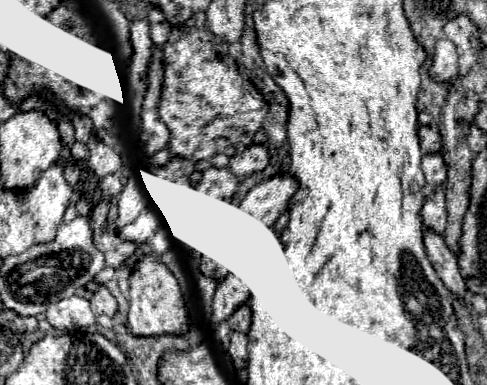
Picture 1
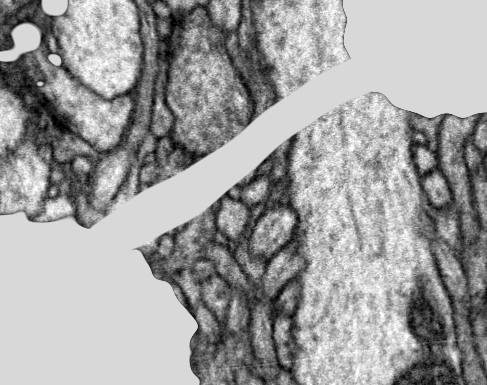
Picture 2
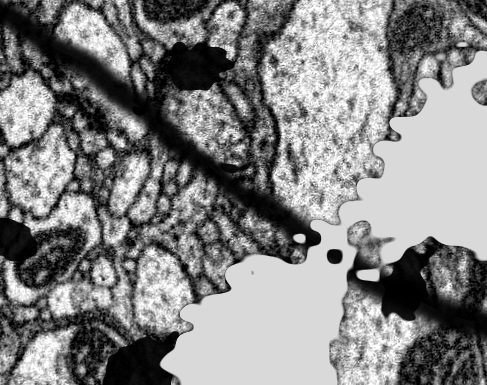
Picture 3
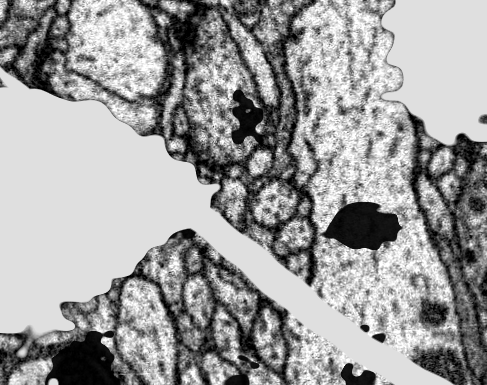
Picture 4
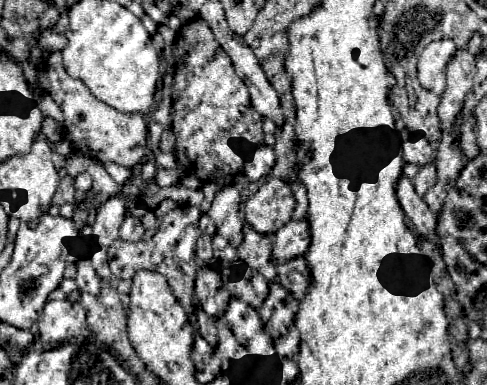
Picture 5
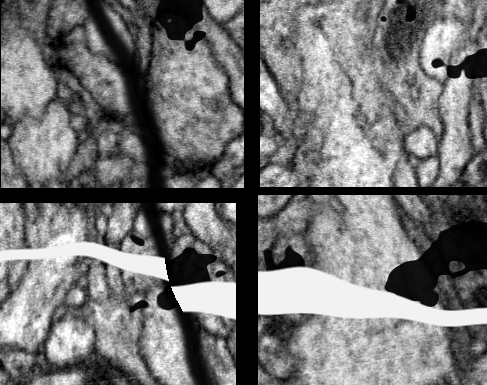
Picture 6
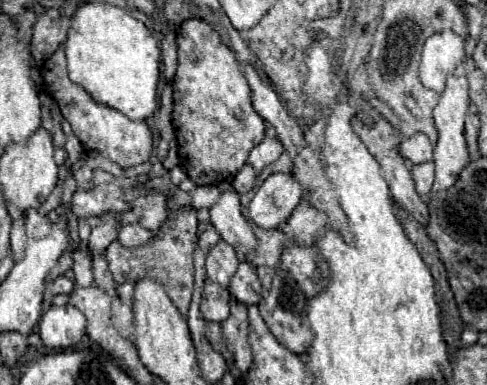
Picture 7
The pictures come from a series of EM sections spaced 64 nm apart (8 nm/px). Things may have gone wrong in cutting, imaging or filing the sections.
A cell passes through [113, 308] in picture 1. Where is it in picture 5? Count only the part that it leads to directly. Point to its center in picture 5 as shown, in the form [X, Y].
[88, 282]

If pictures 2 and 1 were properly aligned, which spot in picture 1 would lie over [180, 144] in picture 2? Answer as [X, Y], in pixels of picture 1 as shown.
[178, 157]

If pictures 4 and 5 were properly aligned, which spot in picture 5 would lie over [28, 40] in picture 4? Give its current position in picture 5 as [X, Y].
[26, 42]

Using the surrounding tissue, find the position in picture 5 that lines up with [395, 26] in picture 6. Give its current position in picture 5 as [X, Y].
[393, 41]

